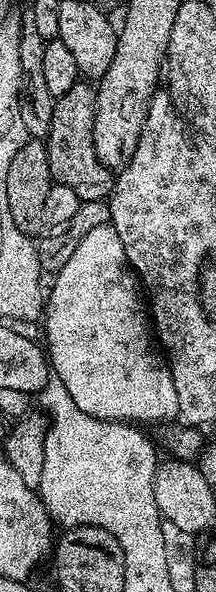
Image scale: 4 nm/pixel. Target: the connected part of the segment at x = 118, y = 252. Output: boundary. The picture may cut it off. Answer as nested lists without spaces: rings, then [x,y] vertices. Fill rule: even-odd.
[[[110,223],[94,227],[94,231],[86,234],[78,247],[74,247],[74,255],[66,259],[53,281],[56,282],[52,290],[47,290],[42,314],[46,356],[55,380],[60,381],[66,391],[70,391],[70,399],[74,399],[78,409],[103,421],[123,423],[168,421],[172,416],[175,418],[180,408],[178,391],[174,391],[172,370],[168,368],[165,354],[154,340],[150,317],[145,312],[146,305],[142,300],[141,286],[126,259],[126,251],[122,247],[122,239],[118,239],[116,228]]]

